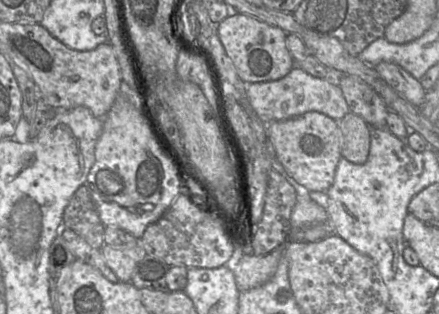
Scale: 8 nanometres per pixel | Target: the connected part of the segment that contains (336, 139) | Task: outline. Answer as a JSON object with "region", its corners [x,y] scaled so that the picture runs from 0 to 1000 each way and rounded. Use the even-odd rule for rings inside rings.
{"region":[[[720,354],[610,395],[610,433],[658,557],[702,611],[743,608],[759,583],[777,490],[772,389]]]}

